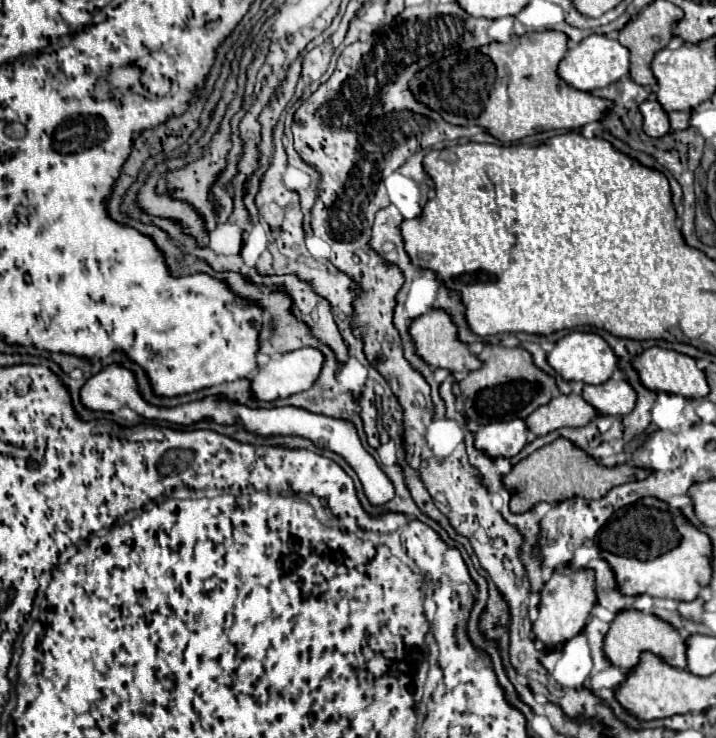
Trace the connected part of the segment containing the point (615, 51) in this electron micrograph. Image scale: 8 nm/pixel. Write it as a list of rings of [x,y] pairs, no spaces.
[[[601,34],[583,38],[575,48],[569,48],[563,60],[557,64],[557,76],[571,88],[589,92],[593,88],[605,88],[605,84],[617,82],[629,72],[629,50],[617,40],[609,40]]]

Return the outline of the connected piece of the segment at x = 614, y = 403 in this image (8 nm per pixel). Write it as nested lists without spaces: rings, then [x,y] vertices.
[[[621,370],[613,372],[613,376],[605,384],[583,386],[581,396],[599,414],[607,414],[607,416],[629,414],[633,410],[633,406],[635,406],[635,400],[637,400],[637,394],[627,384]]]

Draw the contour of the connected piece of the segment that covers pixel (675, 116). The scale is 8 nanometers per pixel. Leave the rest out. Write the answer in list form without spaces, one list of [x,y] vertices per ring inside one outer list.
[[[669,112],[669,124],[671,124],[671,132],[677,130],[685,130],[689,124],[689,112]]]

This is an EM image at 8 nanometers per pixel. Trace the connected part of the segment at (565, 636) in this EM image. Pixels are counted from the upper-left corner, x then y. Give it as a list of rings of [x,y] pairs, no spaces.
[[[559,568],[553,572],[551,580],[545,582],[541,590],[541,602],[539,602],[539,614],[533,622],[533,634],[535,640],[545,644],[545,650],[551,652],[565,642],[569,642],[575,634],[579,634],[589,618],[591,608],[597,602],[595,594],[595,576],[589,570],[571,570],[571,568]]]

